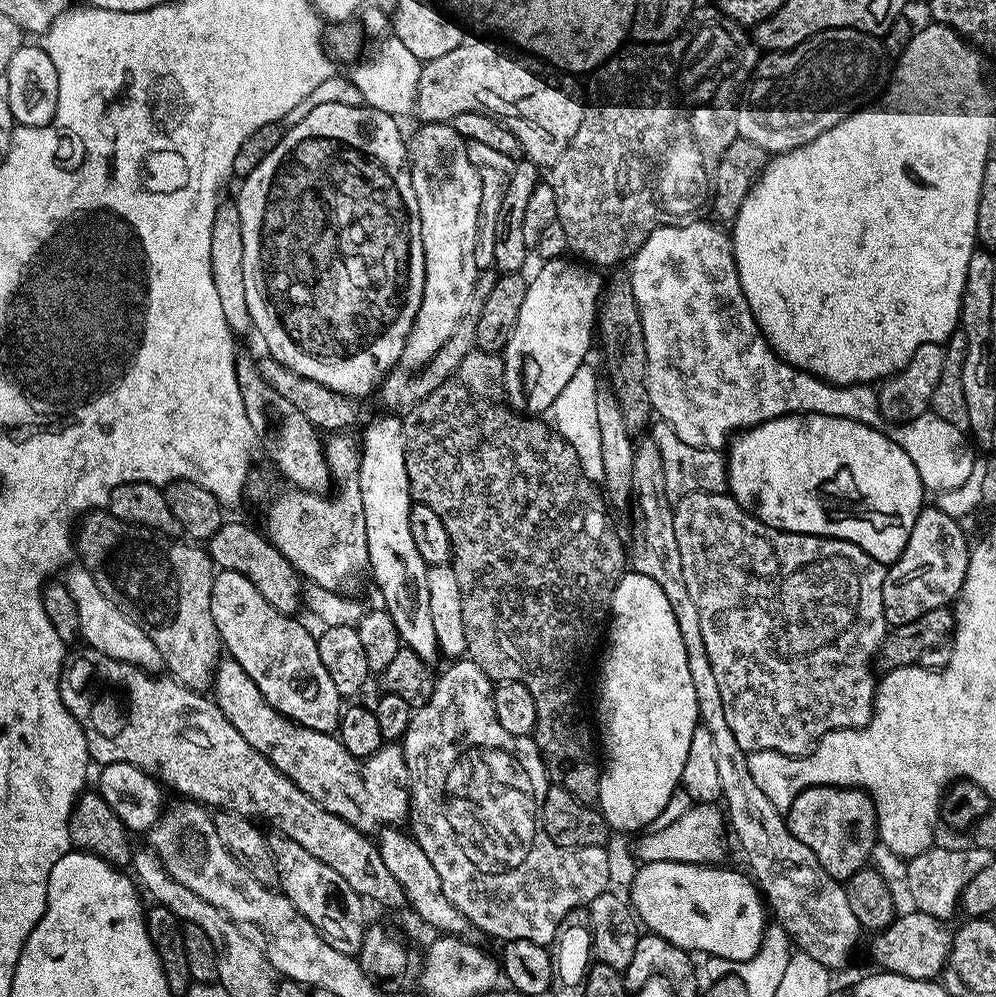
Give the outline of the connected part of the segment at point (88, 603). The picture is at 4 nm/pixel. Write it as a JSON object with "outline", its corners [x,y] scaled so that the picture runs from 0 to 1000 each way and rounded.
{"outline":[[[72,568],[67,571],[62,585],[68,589],[74,600],[74,608],[78,608],[78,624],[80,625],[80,642],[85,647],[115,662],[131,664],[135,668],[144,670],[150,676],[157,676],[165,670],[165,657],[151,644],[147,632],[138,626],[117,608],[94,584],[92,574],[83,568]]]}

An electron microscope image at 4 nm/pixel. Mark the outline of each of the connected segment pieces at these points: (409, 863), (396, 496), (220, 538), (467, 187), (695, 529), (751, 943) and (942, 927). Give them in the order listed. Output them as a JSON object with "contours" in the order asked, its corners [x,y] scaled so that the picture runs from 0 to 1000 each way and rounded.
{"contours":[[[[398,828],[385,831],[380,839],[380,850],[384,865],[388,865],[388,873],[392,873],[392,877],[396,877],[396,881],[400,881],[404,889],[411,912],[414,910],[432,930],[439,931],[439,936],[466,937],[466,934],[471,934],[470,922],[455,909],[452,901],[448,901],[439,874],[432,867],[432,862],[428,861],[423,849],[409,834]]],[[[385,415],[365,433],[360,442],[361,486],[363,512],[367,516],[367,548],[369,570],[378,581],[378,590],[386,601],[385,609],[395,618],[402,637],[402,645],[416,652],[420,660],[434,664],[443,657],[436,624],[432,620],[432,595],[428,592],[431,567],[416,548],[412,536],[412,512],[415,508],[414,492],[410,490],[408,459],[406,458],[406,430],[398,415]]],[[[230,521],[221,531],[207,543],[209,559],[218,571],[226,574],[238,574],[251,584],[271,604],[277,612],[288,618],[297,618],[303,610],[303,579],[299,571],[273,547],[264,533],[256,534],[249,526],[241,522]]],[[[423,123],[422,129],[409,141],[410,163],[414,173],[414,186],[420,201],[420,235],[424,239],[424,270],[426,269],[426,290],[420,296],[418,317],[414,320],[412,335],[402,348],[402,365],[410,371],[427,369],[448,346],[448,341],[456,335],[464,315],[468,312],[468,303],[478,286],[480,270],[476,263],[478,236],[482,233],[482,208],[484,207],[484,183],[480,171],[472,162],[467,141],[454,129],[453,123]]],[[[698,493],[678,503],[677,537],[681,539],[681,556],[685,556],[685,580],[689,580],[689,592],[693,592],[697,608],[701,608],[701,624],[705,624],[705,644],[709,644],[709,660],[713,660],[713,672],[717,672],[721,693],[725,695],[729,728],[733,728],[737,741],[747,754],[783,753],[787,757],[804,760],[814,754],[829,735],[840,734],[846,730],[865,730],[873,724],[882,689],[878,663],[894,633],[890,616],[886,612],[889,567],[882,565],[877,558],[869,556],[869,552],[850,542],[838,542],[832,538],[810,538],[800,534],[787,534],[784,530],[774,530],[760,518],[750,514],[734,495],[726,493]]],[[[676,863],[647,865],[642,870],[635,883],[633,910],[654,938],[669,941],[669,945],[677,945],[677,949],[687,951],[693,957],[708,955],[707,959],[711,961],[738,965],[757,961],[761,957],[769,932],[769,904],[754,878],[738,875],[735,871],[723,871],[727,869],[686,867]]],[[[923,913],[915,914],[909,919],[907,917],[901,918],[896,927],[874,940],[876,963],[880,966],[881,972],[889,975],[897,975],[903,979],[918,981],[919,983],[940,983],[952,967],[952,958],[956,953],[957,936],[954,931],[952,935],[953,928],[949,924],[940,923],[934,917]]]]}

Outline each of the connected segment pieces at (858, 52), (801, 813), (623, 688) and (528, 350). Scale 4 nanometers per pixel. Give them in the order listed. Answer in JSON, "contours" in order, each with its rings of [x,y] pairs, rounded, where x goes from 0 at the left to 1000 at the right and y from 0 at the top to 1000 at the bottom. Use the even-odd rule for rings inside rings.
{"contours":[[[[835,28],[831,32],[823,32],[820,36],[815,36],[809,42],[805,42],[799,48],[793,49],[791,52],[772,52],[760,63],[757,75],[750,81],[749,91],[746,93],[745,99],[739,105],[739,134],[744,140],[752,140],[762,146],[768,153],[782,154],[791,152],[794,148],[805,146],[809,142],[813,142],[817,138],[821,138],[821,134],[825,134],[833,126],[837,126],[842,120],[846,120],[852,107],[855,96],[859,96],[871,83],[876,80],[876,71],[880,68],[880,63],[886,57],[886,44],[879,35],[870,32],[862,32],[856,28]]],[[[816,785],[797,800],[789,821],[793,837],[817,855],[817,861],[825,865],[825,873],[833,881],[844,885],[861,877],[872,866],[876,854],[882,851],[880,809],[863,790],[834,790],[832,786]]],[[[628,573],[614,597],[608,646],[609,642],[610,651],[602,666],[602,695],[598,698],[597,725],[600,727],[601,741],[602,738],[606,741],[600,813],[606,817],[615,836],[642,836],[660,825],[658,822],[670,812],[675,797],[681,794],[685,768],[689,768],[689,755],[693,752],[693,740],[697,740],[697,732],[701,729],[703,713],[697,684],[693,684],[689,648],[685,648],[685,636],[673,612],[673,600],[665,596],[665,588],[661,588],[657,580]]],[[[574,259],[547,261],[541,267],[543,269],[539,271],[538,278],[530,281],[528,300],[520,314],[520,323],[516,327],[514,338],[510,340],[510,348],[504,354],[506,392],[513,408],[523,415],[549,414],[560,395],[564,395],[564,387],[568,387],[568,383],[576,379],[582,366],[591,360],[590,352],[594,349],[594,341],[596,345],[596,334],[600,329],[600,310],[608,289],[607,282],[602,282],[602,277],[598,274],[601,272]]]]}

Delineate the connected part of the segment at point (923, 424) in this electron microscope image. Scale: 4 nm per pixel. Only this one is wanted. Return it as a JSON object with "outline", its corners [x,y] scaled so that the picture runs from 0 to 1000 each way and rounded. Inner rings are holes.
{"outline":[[[935,411],[914,423],[899,426],[894,436],[901,450],[907,453],[908,459],[918,463],[922,479],[933,494],[943,495],[966,487],[966,483],[974,479],[974,471],[978,471],[982,457],[981,454],[976,454],[977,446],[969,430],[954,427],[954,423],[946,423],[946,419],[942,419]]]}

